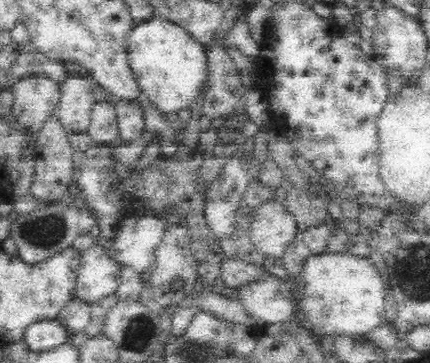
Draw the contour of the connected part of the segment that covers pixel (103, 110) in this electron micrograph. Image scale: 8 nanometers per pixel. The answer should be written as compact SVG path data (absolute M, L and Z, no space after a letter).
M113 101L96 102L86 133L101 145L112 145L117 139L117 127Z

